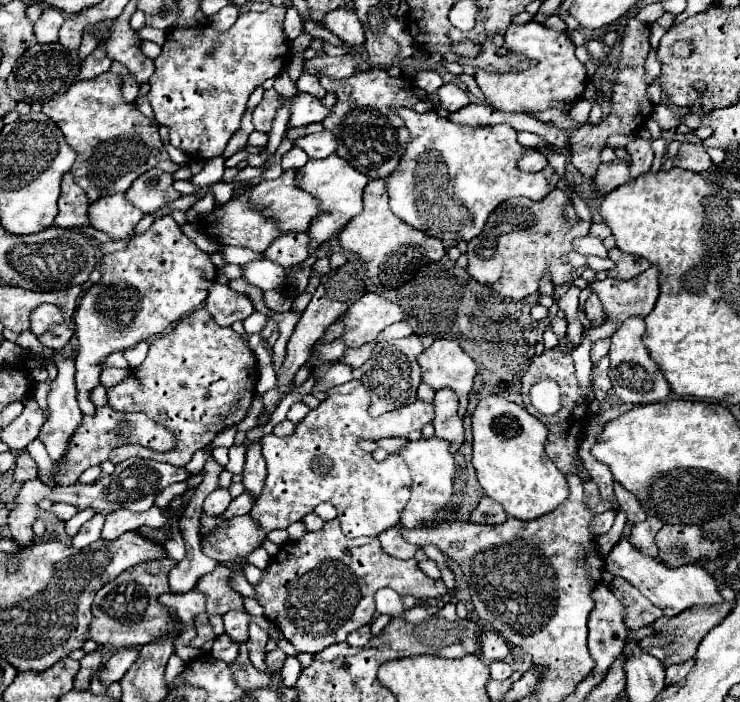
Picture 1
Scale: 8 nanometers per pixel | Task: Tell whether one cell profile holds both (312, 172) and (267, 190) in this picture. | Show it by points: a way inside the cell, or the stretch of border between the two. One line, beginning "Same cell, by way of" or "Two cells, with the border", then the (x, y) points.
Two cells, with the border (297, 170), (297, 185), (320, 201), (320, 213), (311, 221), (308, 232)

